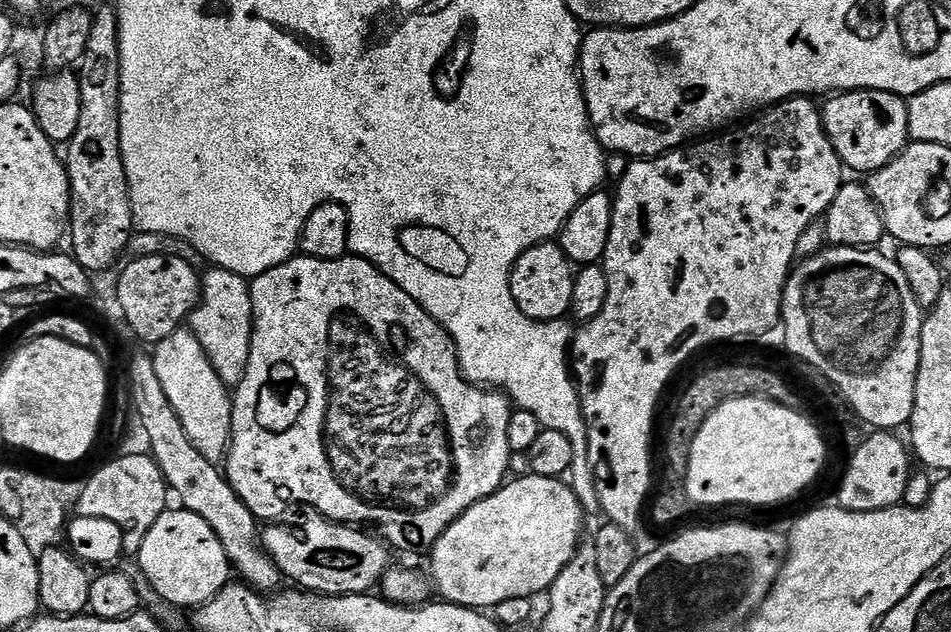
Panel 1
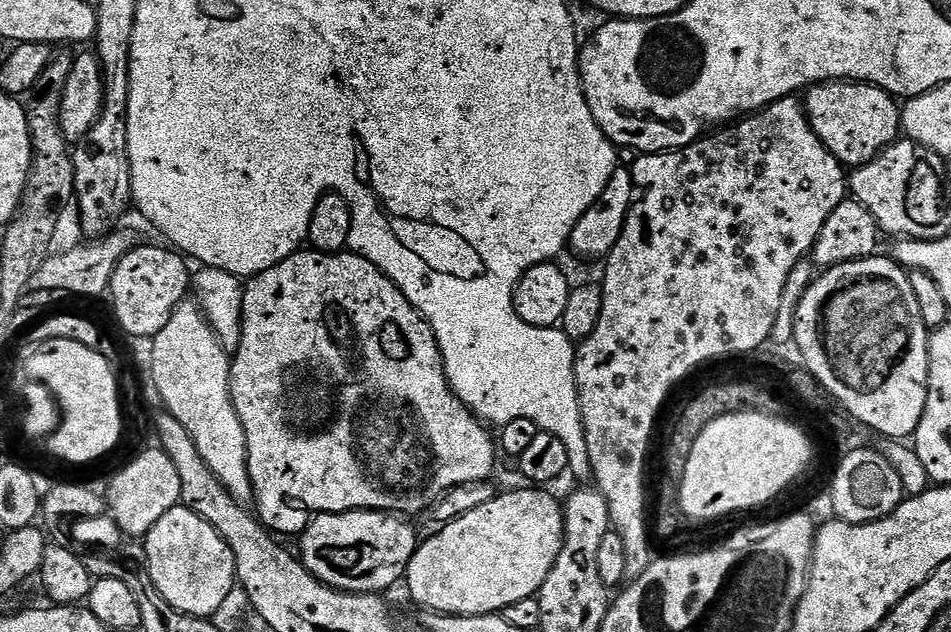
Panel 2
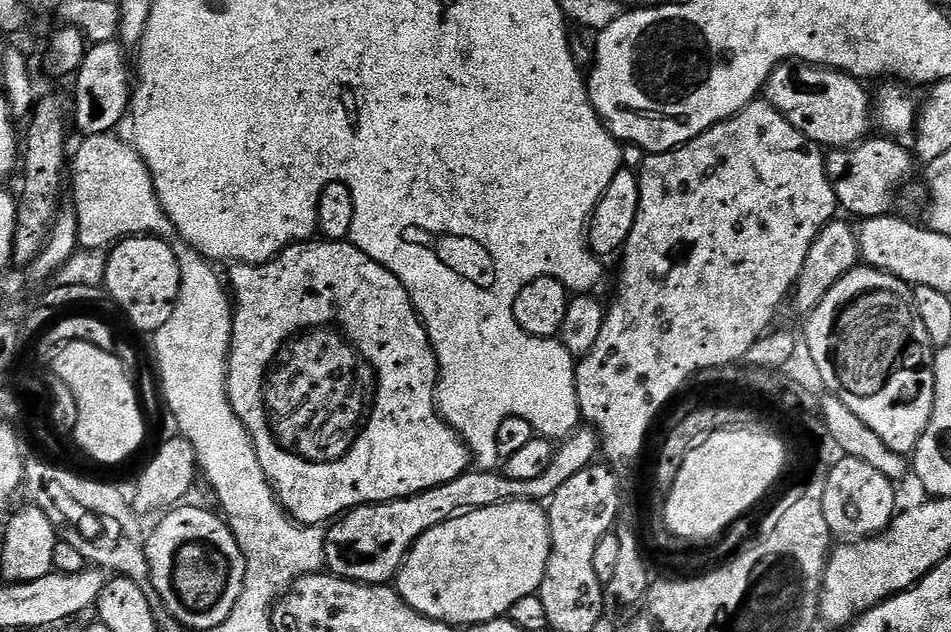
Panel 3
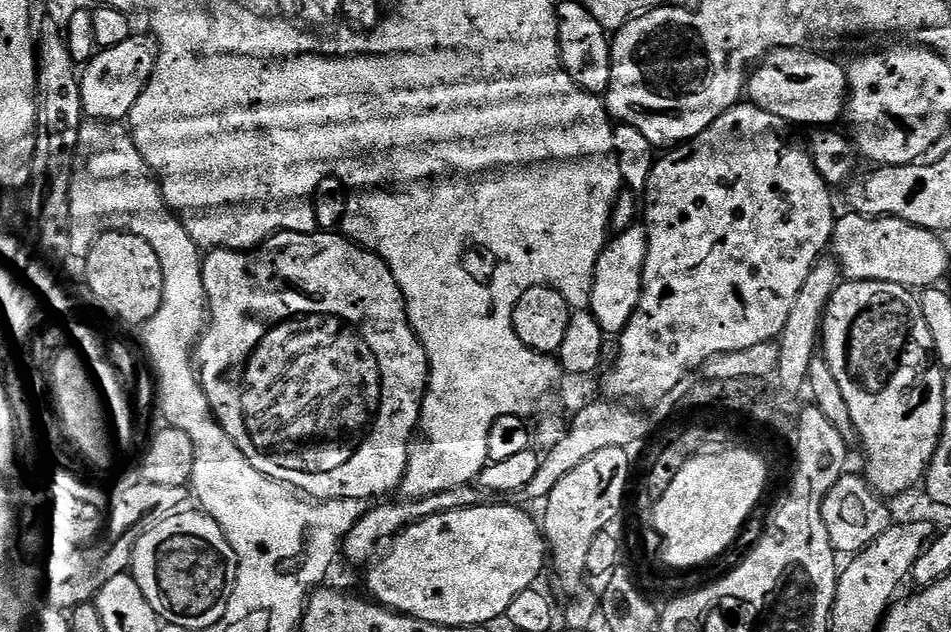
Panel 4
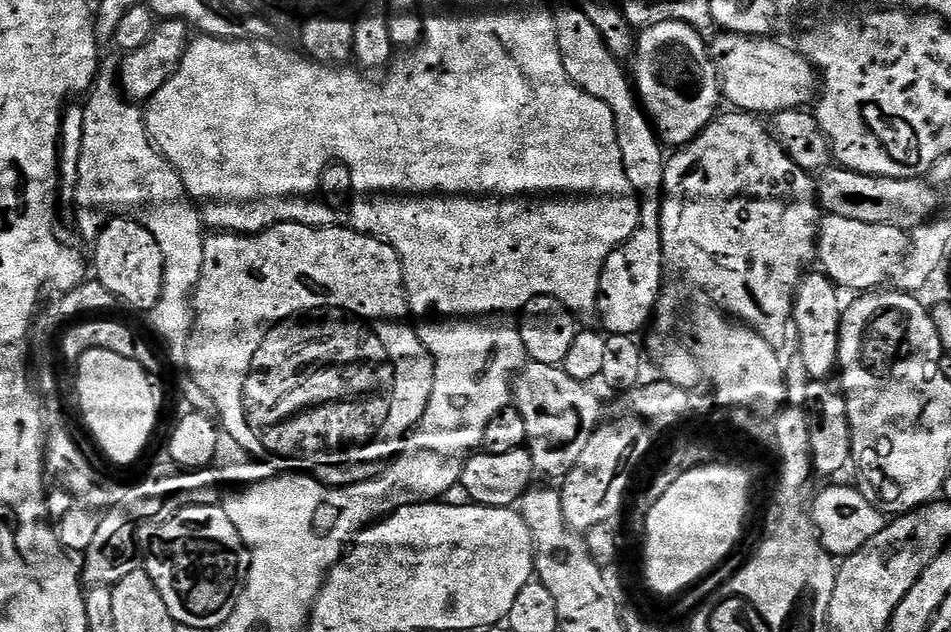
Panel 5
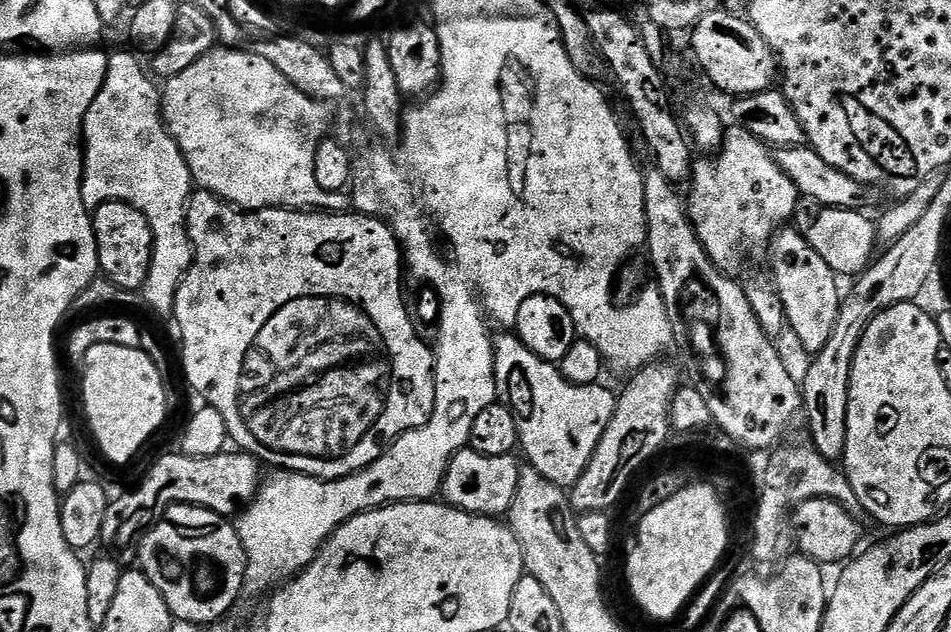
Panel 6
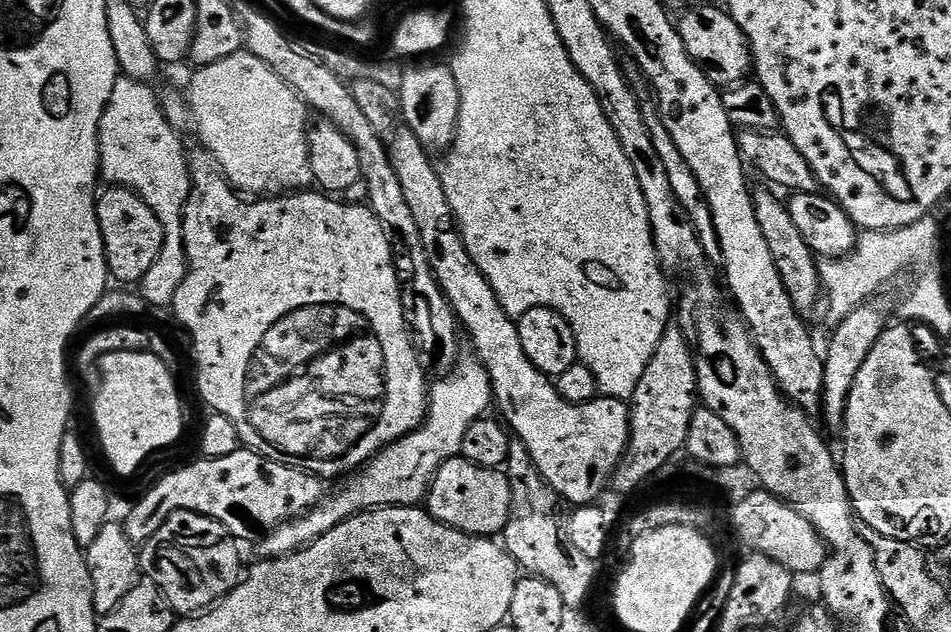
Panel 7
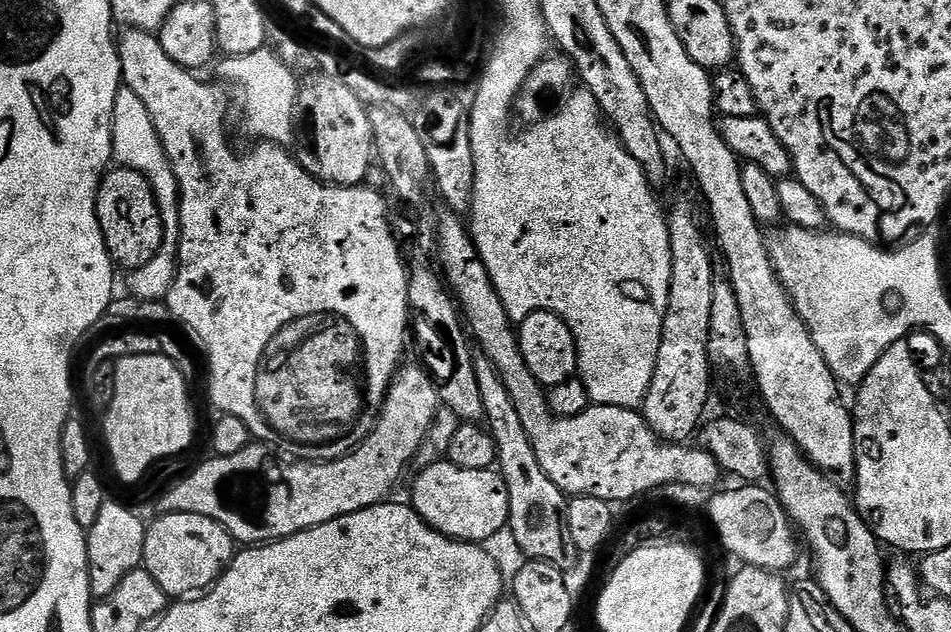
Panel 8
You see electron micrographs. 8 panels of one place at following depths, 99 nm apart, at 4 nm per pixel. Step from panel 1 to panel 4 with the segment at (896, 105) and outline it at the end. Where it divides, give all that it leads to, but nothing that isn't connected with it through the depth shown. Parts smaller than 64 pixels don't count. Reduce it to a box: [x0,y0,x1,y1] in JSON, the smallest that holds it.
[746,48,848,125]

